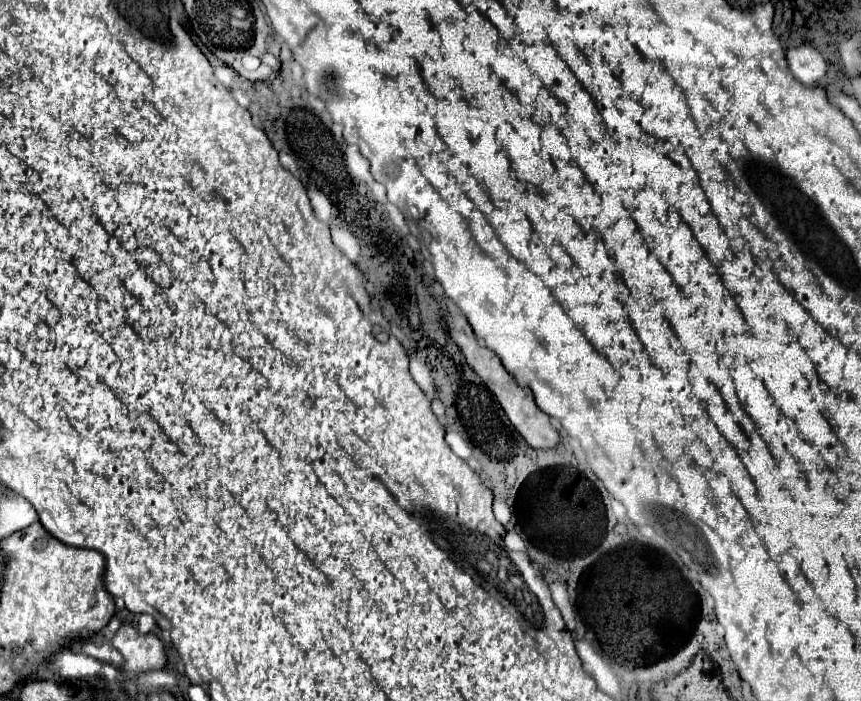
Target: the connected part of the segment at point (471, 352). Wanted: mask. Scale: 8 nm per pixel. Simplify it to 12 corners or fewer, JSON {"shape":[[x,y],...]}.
{"shape":[[461,315],[449,333],[467,363],[493,391],[513,427],[533,449],[555,449],[561,437],[521,387],[479,345]]}

